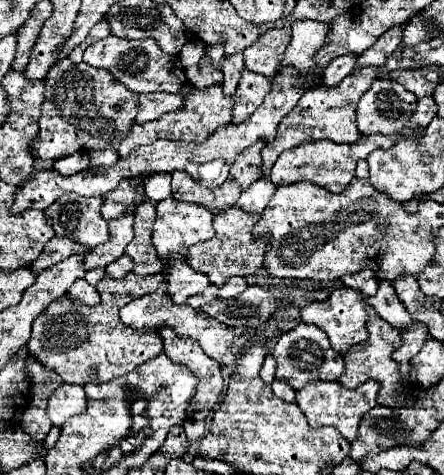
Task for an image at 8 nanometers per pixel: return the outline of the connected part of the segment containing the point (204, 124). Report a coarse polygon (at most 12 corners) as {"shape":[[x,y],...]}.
{"shape":[[221,85],[179,91],[185,103],[133,125],[119,145],[127,157],[157,139],[203,143],[233,119],[235,95]]}

